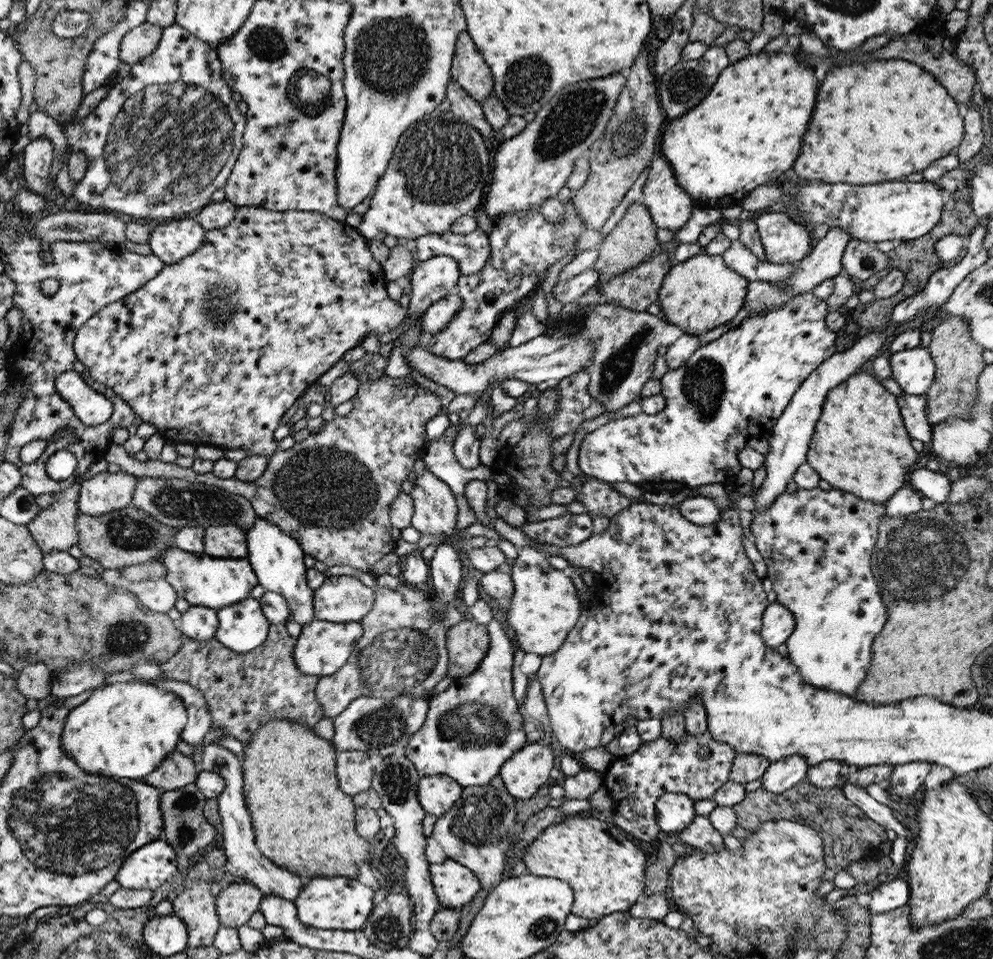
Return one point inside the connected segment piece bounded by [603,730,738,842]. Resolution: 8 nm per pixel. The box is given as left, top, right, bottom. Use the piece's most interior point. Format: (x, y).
(635, 782)

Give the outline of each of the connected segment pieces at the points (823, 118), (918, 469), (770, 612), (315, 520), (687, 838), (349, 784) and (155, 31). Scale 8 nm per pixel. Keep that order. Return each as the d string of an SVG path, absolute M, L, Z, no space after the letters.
M902 59L854 64L836 68L822 80L818 108L814 108L814 118L802 142L794 172L802 180L826 184L872 185L901 181L906 180L908 174L920 172L932 162L952 155L963 144L962 139L964 119L958 111L958 103L930 71Z
M922 464L914 466L908 474L908 486L920 496L931 498L938 504L948 499L951 480L950 475L926 469Z
M774 602L766 607L761 623L761 637L765 646L777 648L786 643L794 628L794 616L786 606Z
M386 374L376 380L368 380L358 388L352 399L354 409L347 416L334 416L330 422L324 422L318 431L310 433L301 442L295 442L288 450L280 450L270 457L264 474L254 482L240 482L235 476L218 478L212 472L198 474L191 468L182 468L174 463L165 463L160 459L148 462L136 460L135 455L126 452L123 445L110 444L106 452L106 461L120 465L122 471L140 477L178 478L186 482L196 482L210 487L224 488L228 493L246 497L252 503L252 509L258 516L280 528L292 538L297 539L305 554L326 566L352 566L372 574L372 567L395 547L389 519L392 501L402 491L402 482L412 474L414 463L427 445L424 426L434 416L442 414L441 397L418 385L408 385L406 379L391 378Z
M696 815L684 830L675 834L675 837L689 850L700 850L708 853L720 851L724 842L722 833L712 825L710 818L700 815Z
M338 752L338 770L342 770L342 790L346 794L360 794L371 788L374 768L366 752Z
M148 21L128 30L121 43L121 63L132 66L152 54L160 42L162 30L162 27Z

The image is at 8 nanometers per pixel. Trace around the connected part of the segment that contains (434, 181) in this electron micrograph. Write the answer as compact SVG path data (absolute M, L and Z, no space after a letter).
M439 108L410 125L395 147L384 175L378 180L370 209L357 228L365 237L373 239L382 233L404 237L411 241L426 234L450 231L452 223L462 216L474 216L482 206L484 194L492 181L492 160L480 131L460 120L454 113Z

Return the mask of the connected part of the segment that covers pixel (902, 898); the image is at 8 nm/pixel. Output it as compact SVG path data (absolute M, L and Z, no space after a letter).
M882 878L869 888L869 892L872 895L872 902L867 907L870 909L870 914L874 915L906 905L911 891L906 878L891 881Z

